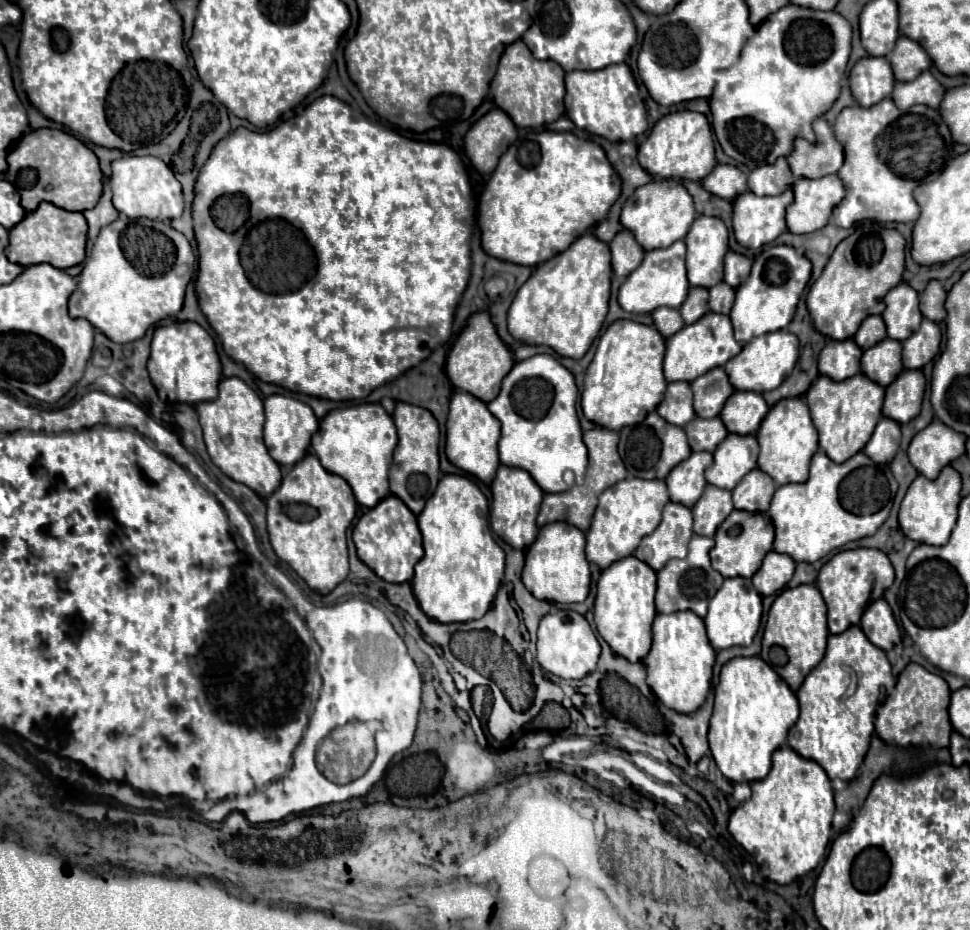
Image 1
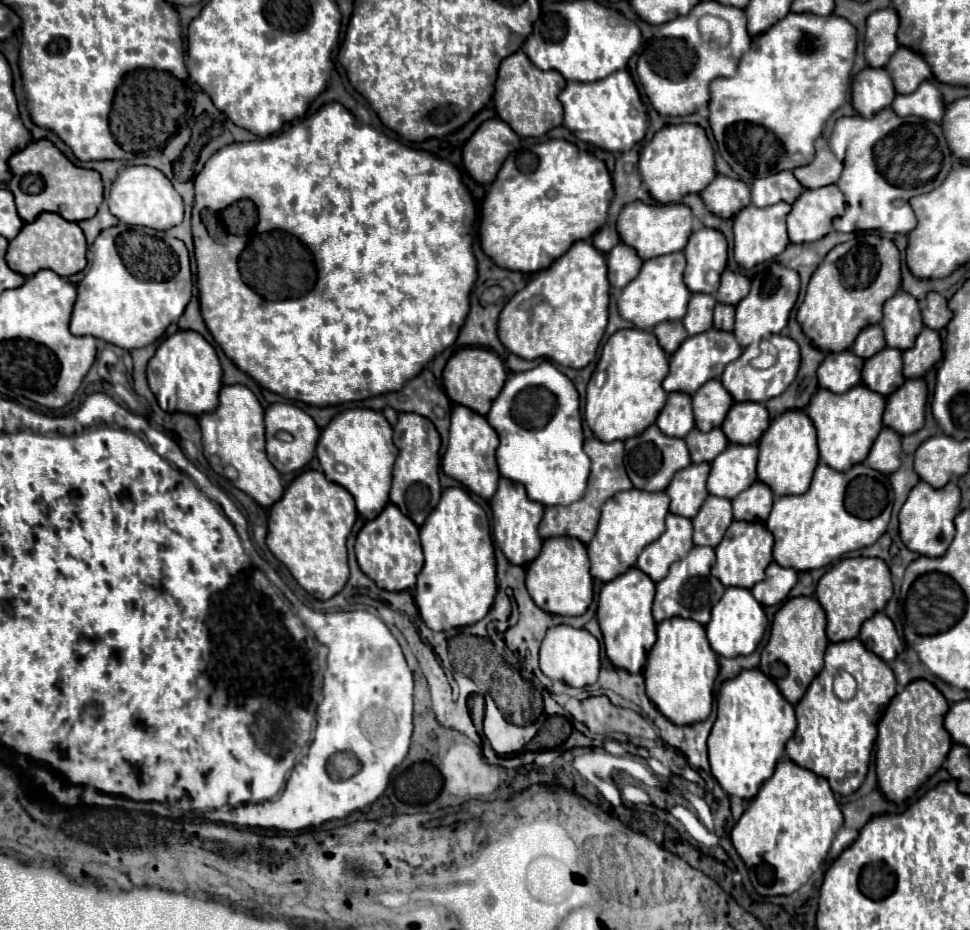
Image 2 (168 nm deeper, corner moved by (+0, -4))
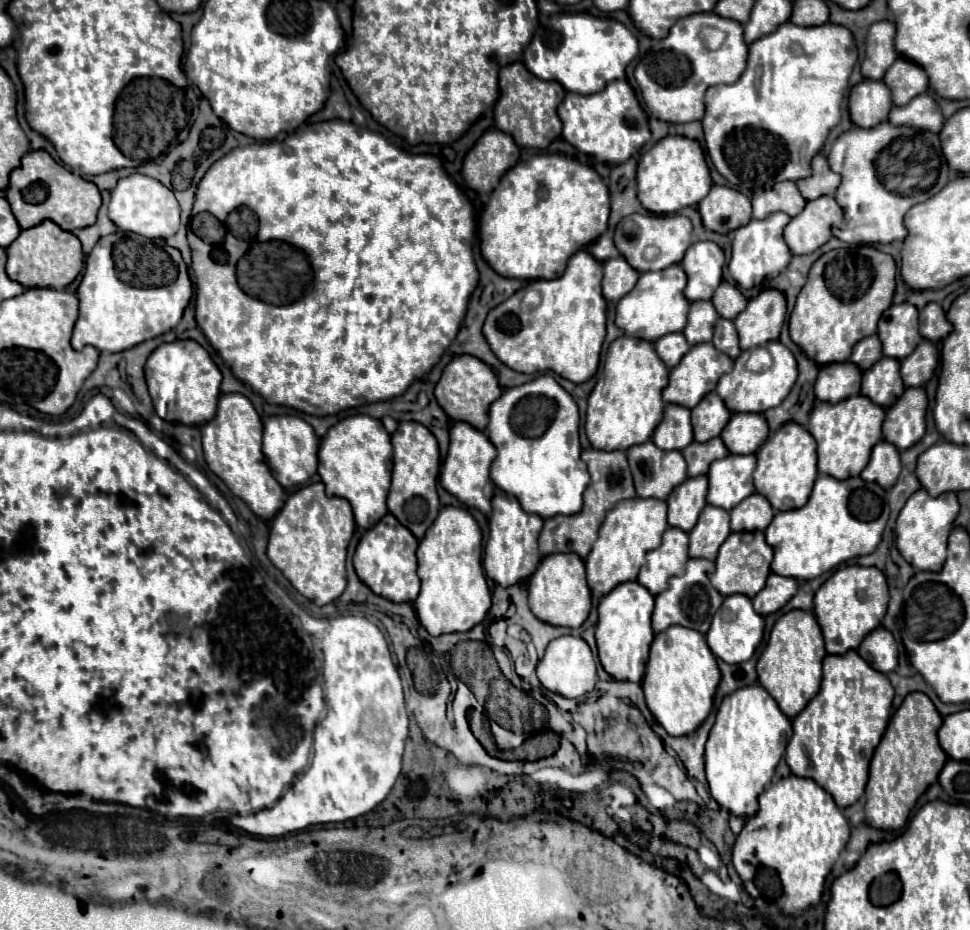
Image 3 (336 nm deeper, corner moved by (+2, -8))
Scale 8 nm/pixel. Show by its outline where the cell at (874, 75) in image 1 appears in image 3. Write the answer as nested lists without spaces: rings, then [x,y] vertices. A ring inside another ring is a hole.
[[[862,80],[848,96],[850,118],[856,126],[868,128],[884,122],[892,108],[892,94],[882,80]]]

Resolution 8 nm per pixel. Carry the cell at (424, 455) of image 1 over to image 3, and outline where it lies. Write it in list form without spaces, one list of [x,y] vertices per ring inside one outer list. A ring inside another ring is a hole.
[[[400,422],[398,430],[392,434],[392,446],[394,472],[392,488],[388,494],[388,510],[420,540],[440,510],[440,500],[436,492],[436,480],[440,472],[438,442],[426,426],[418,422]]]

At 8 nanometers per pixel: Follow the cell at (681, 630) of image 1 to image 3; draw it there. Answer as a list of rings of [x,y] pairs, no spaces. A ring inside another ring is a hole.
[[[670,626],[668,630],[656,634],[650,646],[650,660],[642,678],[642,690],[650,712],[668,734],[690,734],[706,720],[712,710],[718,682],[720,670],[716,658],[700,632],[684,626]]]

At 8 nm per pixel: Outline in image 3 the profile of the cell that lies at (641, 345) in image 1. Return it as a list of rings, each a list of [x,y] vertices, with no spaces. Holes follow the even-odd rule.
[[[632,336],[616,338],[608,346],[604,374],[588,396],[584,428],[592,448],[628,450],[630,446],[642,444],[648,438],[652,438],[652,432],[658,426],[664,412],[662,390],[666,384],[668,368],[658,358],[652,342]]]

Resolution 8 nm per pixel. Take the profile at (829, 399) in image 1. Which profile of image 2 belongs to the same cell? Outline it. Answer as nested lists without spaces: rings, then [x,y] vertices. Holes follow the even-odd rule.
[[[858,384],[844,394],[818,390],[818,394],[814,394],[814,398],[810,400],[806,414],[818,430],[820,460],[838,472],[850,470],[854,464],[864,462],[866,454],[870,452],[870,446],[874,444],[874,438],[882,430],[884,406],[886,406],[886,398],[874,394],[864,384]]]

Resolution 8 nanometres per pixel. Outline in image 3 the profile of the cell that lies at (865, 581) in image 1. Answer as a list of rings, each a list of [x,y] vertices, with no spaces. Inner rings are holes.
[[[844,566],[836,570],[814,596],[814,614],[824,634],[828,654],[844,654],[846,650],[856,650],[868,634],[880,626],[888,606],[888,586],[886,578],[878,568],[864,566]]]

